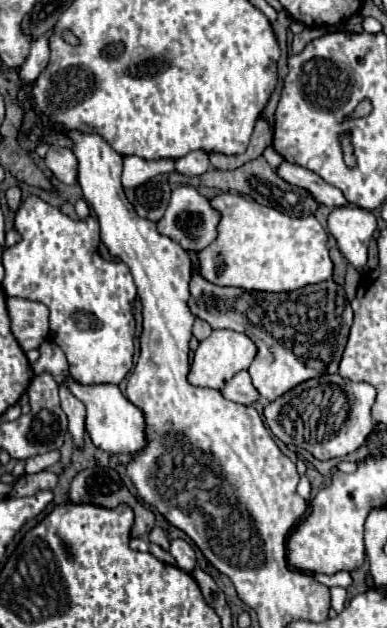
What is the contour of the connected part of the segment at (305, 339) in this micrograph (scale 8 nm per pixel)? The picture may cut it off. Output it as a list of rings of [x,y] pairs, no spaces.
[[[196,273],[192,275],[190,281],[188,307],[194,317],[206,321],[212,329],[234,329],[248,335],[254,341],[258,351],[248,373],[258,393],[268,401],[284,395],[294,385],[306,379],[320,377],[324,373],[336,373],[352,325],[352,307],[344,295],[344,287],[340,287],[332,279],[316,285],[306,285],[290,293],[260,293],[260,291],[244,291],[238,287],[218,287],[206,281],[204,277],[198,277]]]

